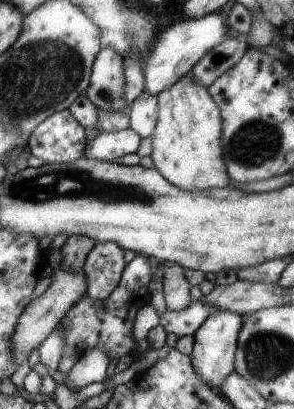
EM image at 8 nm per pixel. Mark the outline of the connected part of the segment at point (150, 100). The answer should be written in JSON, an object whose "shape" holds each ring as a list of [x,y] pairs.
{"shape":[[[143,92],[130,104],[127,112],[130,128],[143,138],[151,137],[158,119],[158,100],[155,95]]]}

